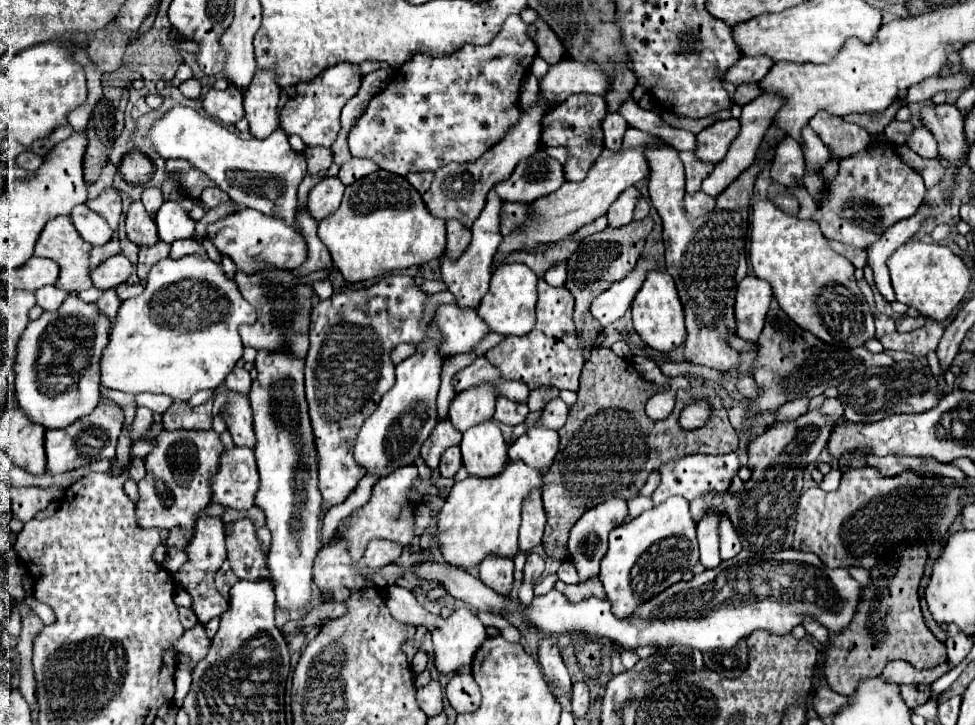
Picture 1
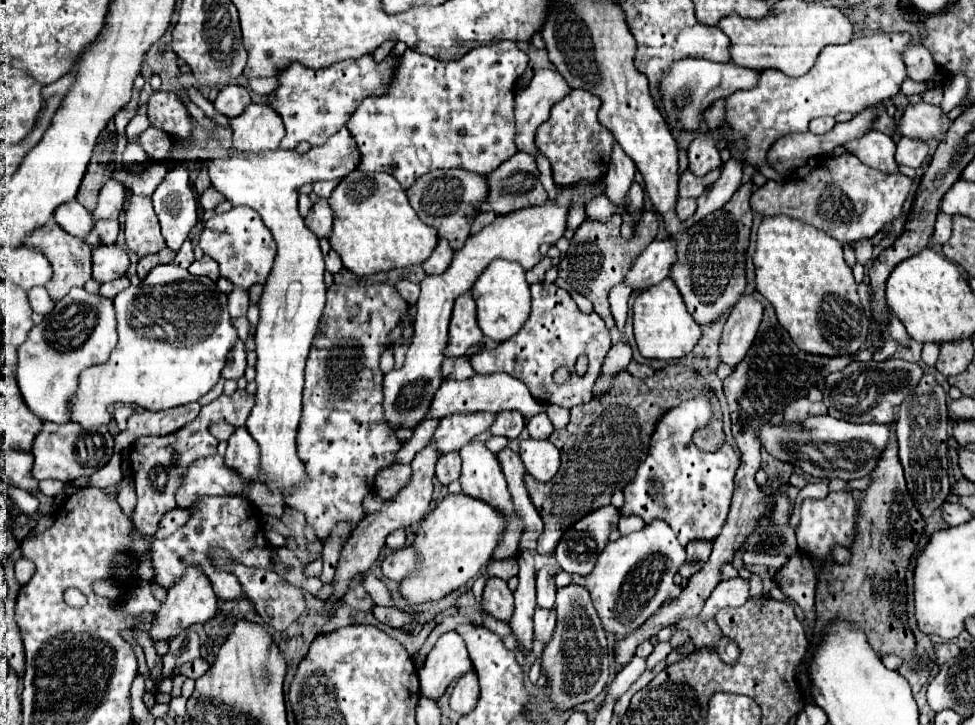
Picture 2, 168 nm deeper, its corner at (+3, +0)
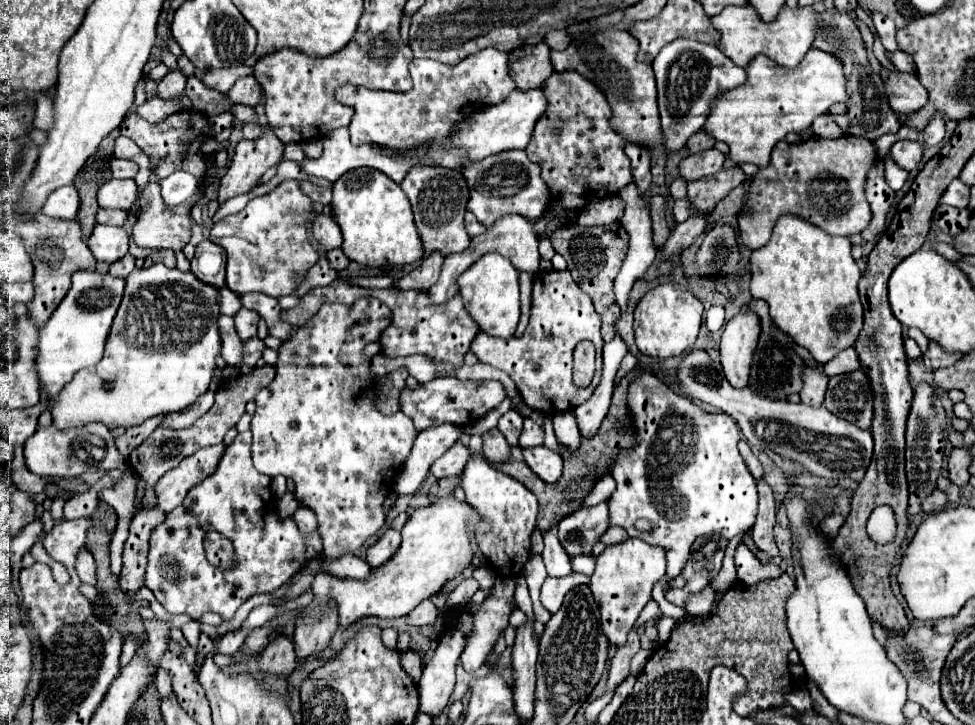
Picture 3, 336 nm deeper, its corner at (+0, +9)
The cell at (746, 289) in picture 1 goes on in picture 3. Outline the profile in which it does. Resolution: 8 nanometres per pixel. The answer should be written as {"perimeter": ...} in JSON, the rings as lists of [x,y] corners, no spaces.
{"perimeter":[[[740,311],[722,329],[720,361],[726,379],[734,387],[746,387],[752,355],[758,345],[760,319],[754,311]]]}

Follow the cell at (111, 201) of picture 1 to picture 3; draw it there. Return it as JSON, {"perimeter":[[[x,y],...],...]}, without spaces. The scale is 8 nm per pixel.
{"perimeter":[[[110,179],[98,189],[98,205],[104,209],[128,211],[138,195],[138,187],[132,179]]]}

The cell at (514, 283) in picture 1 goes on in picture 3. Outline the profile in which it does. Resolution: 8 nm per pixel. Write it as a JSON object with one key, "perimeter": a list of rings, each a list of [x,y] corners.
{"perimeter":[[[486,253],[470,269],[466,269],[464,275],[458,277],[458,285],[466,309],[482,331],[494,337],[514,335],[520,319],[520,289],[518,271],[510,265],[506,257],[500,257],[500,253]]]}

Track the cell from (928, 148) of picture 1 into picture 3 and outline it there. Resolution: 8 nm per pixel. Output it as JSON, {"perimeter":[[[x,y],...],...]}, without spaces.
{"perimeter":[[[904,139],[904,141],[896,141],[896,143],[892,145],[890,155],[892,155],[892,159],[894,159],[900,167],[912,171],[912,169],[920,163],[920,159],[922,159],[922,147],[924,147],[922,141]]]}

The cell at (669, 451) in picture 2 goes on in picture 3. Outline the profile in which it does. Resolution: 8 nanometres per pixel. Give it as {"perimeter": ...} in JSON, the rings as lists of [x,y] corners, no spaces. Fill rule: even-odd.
{"perimeter":[[[642,373],[630,383],[628,407],[636,421],[638,445],[632,451],[622,451],[612,465],[612,477],[616,479],[616,491],[608,499],[610,525],[620,525],[630,537],[638,535],[646,543],[662,545],[668,559],[668,577],[682,573],[690,545],[696,537],[708,533],[720,533],[724,539],[732,539],[748,531],[756,521],[758,511],[758,489],[750,475],[744,459],[738,453],[740,429],[736,421],[726,413],[708,413],[696,407],[690,399],[674,393],[668,385],[658,381],[650,373]],[[638,519],[648,519],[652,523],[650,531],[638,531],[634,523]]]}

